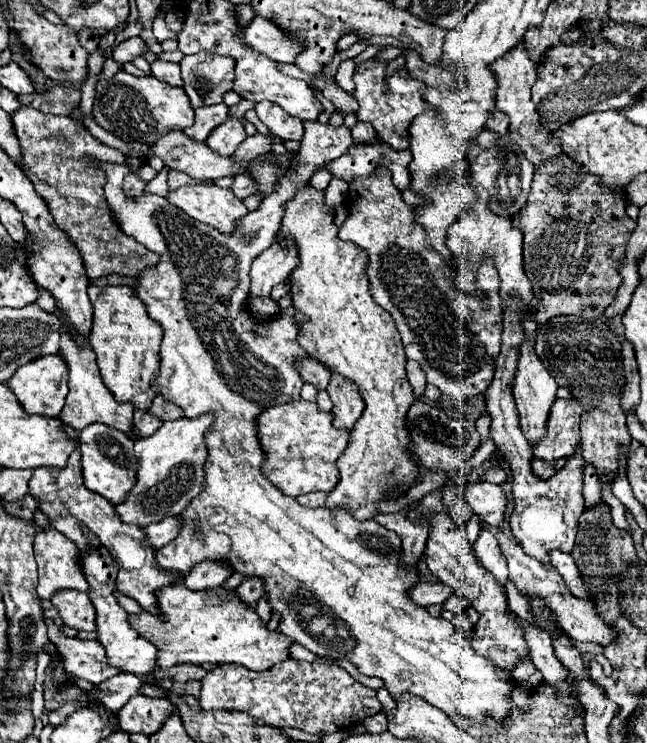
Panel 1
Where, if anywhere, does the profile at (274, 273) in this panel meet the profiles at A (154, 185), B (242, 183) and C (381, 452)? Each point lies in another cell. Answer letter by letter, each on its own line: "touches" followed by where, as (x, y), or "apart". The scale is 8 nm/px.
A: apart
B: apart
C: touches (298, 256)

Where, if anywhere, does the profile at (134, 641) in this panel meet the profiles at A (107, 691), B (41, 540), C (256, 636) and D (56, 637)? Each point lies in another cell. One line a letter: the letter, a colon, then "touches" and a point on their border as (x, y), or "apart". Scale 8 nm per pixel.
A: touches (134, 674)
B: touches (83, 573)
C: touches (145, 637)
D: touches (106, 657)

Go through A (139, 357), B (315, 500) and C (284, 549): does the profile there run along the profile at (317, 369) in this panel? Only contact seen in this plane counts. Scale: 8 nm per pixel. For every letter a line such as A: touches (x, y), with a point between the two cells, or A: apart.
A: apart
B: apart
C: touches (299, 370)

